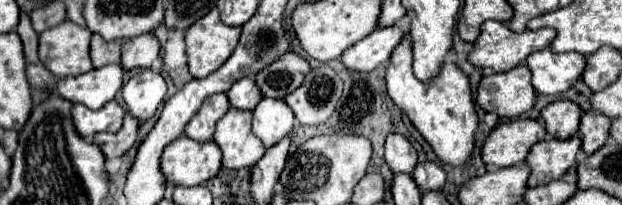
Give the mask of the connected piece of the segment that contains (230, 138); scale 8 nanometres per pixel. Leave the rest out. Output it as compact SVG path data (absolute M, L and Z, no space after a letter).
M231 106L217 122L213 140L223 152L225 168L251 168L265 154L263 142L251 132L251 118L251 110L237 110Z

